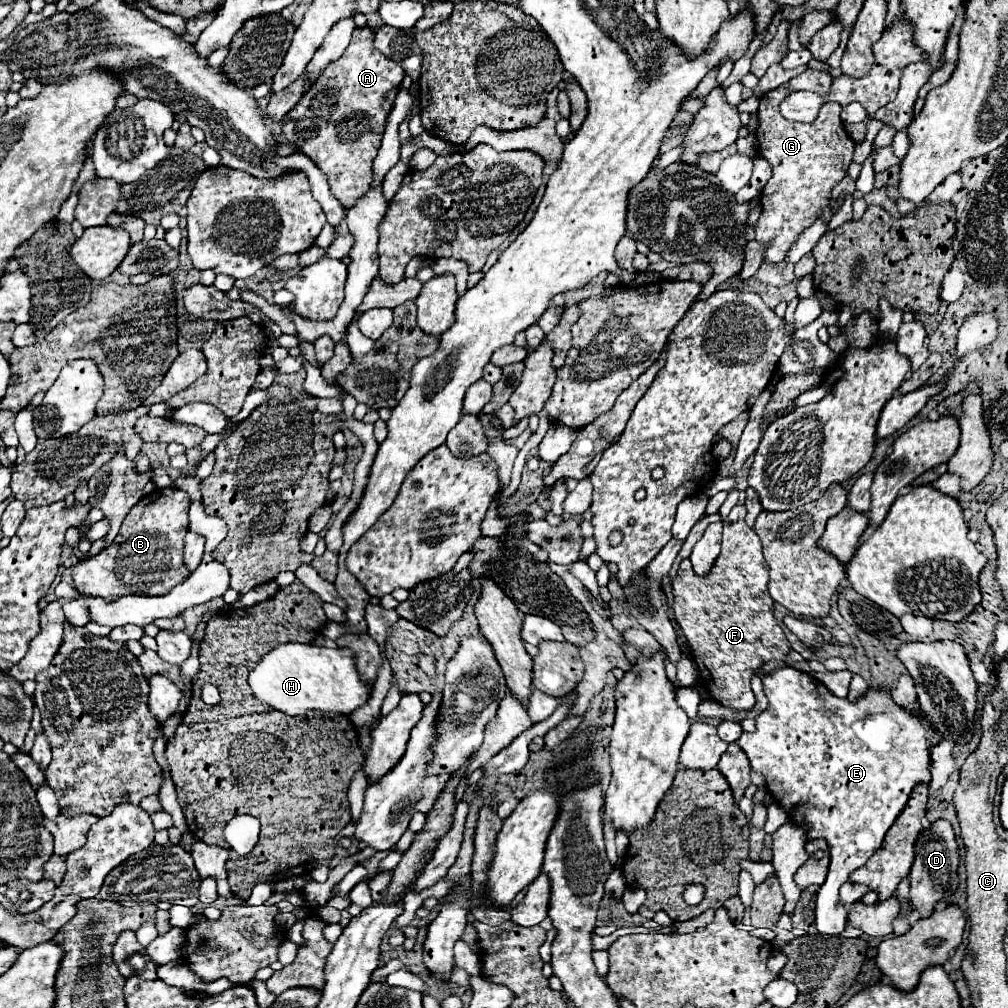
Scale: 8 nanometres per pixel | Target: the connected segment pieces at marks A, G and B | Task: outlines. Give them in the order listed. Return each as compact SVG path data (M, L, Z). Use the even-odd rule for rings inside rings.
M355 28L343 56L331 62L303 94L303 100L281 120L283 136L311 156L329 176L331 192L351 208L371 188L371 164L381 146L387 114L399 92L405 70L373 46L371 28Z
M805 70L803 74L791 78L787 84L767 92L761 96L761 102L759 102L759 128L757 128L757 150L759 154L769 160L769 164L773 166L773 176L771 180L767 182L767 186L763 188L763 194L761 194L761 206L763 206L763 212L761 212L761 218L755 226L755 240L761 242L761 244L767 244L771 242L771 246L765 250L765 260L767 262L783 262L787 252L791 250L791 246L797 242L799 234L809 228L819 216L819 212L823 212L823 220L831 220L833 212L827 208L829 206L829 196L831 196L831 190L833 186L845 178L847 170L849 170L849 164L851 164L851 158L853 158L853 148L855 148L855 142L849 138L849 134L845 132L845 126L841 122L841 106L831 102L831 104L825 104L823 110L819 110L819 116L811 122L811 124L803 124L803 122L791 122L791 120L785 120L779 112L779 104L785 96L789 96L791 92L795 90L813 90L817 94L827 94L829 92L829 86L831 86L831 76L827 72L817 72L817 70Z
M179 488L153 490L131 508L111 546L73 568L73 584L83 596L99 596L113 602L127 594L165 596L173 586L185 582L191 572L183 562L185 534L189 530L191 498Z

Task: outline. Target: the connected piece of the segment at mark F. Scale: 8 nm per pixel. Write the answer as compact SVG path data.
M737 504L729 518L723 522L723 548L707 576L695 576L691 562L683 560L677 576L673 578L673 612L677 624L681 626L689 648L693 650L693 660L699 668L701 686L725 708L731 710L751 710L755 706L755 696L751 690L751 676L767 660L783 660L791 646L773 618L773 598L767 592L767 562L761 554L761 540L745 524L745 506Z

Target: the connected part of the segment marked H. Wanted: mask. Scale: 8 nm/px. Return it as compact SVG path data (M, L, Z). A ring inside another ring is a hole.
M299 642L281 644L265 654L249 674L249 686L259 702L265 702L289 716L305 716L307 710L351 714L371 696L369 684L361 680L355 656L349 648L331 650Z

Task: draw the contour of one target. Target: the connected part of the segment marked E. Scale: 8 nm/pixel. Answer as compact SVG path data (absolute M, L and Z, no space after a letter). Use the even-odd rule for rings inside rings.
M789 666L785 668L777 668L769 674L765 674L763 678L763 690L765 690L765 696L769 700L769 708L765 712L761 712L757 718L755 718L755 724L757 724L757 730L753 734L747 734L743 732L741 738L737 740L737 744L743 748L743 752L747 754L749 762L751 762L751 768L761 772L765 776L765 782L767 782L767 790L769 794L773 796L773 800L785 808L791 816L791 820L799 826L803 826L809 834L809 838L815 838L815 836L821 836L827 840L829 844L829 850L831 850L831 864L829 864L829 874L827 874L827 882L825 882L825 888L819 890L817 894L817 908L815 908L815 926L817 926L817 932L819 934L831 934L831 936L837 936L843 932L845 924L847 924L847 908L843 908L843 904L839 902L839 888L841 884L845 884L849 880L849 874L857 868L861 868L873 854L875 854L875 848L879 848L879 844L883 842L883 836L887 832L887 828L891 828L891 824L895 822L895 816L899 816L899 812L903 810L903 804L907 802L907 796L911 794L911 788L915 788L915 784L929 784L931 780L931 774L929 774L929 752L931 752L931 746L933 742L939 742L941 736L939 732L935 732L931 728L931 722L925 718L925 716L915 716L913 712L897 706L891 696L887 692L879 692L879 690L867 690L865 696L861 696L855 704L851 704L849 700L845 698L837 698L833 696L821 682L817 682L813 676L805 674L805 672L799 672L799 670L793 670Z

